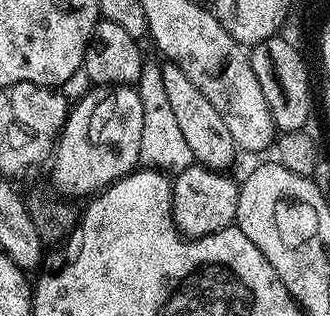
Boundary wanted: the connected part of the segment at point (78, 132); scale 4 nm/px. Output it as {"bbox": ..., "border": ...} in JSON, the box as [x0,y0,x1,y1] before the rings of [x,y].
{"bbox":[51,84,142,198],"border":[[[102,84],[89,89],[77,104],[71,105],[51,161],[52,180],[64,198],[91,197],[140,164],[142,98],[139,91],[130,84]]]}

